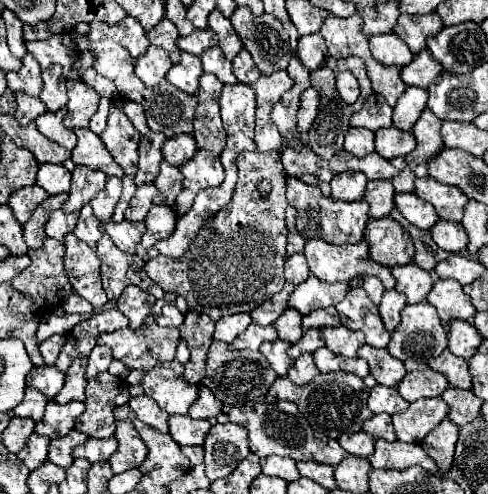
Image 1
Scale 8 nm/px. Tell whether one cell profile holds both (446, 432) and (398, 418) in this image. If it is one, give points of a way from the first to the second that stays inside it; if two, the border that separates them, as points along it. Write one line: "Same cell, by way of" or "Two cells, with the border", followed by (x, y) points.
Two cells, with the border (421, 444), (423, 439), (446, 418)

